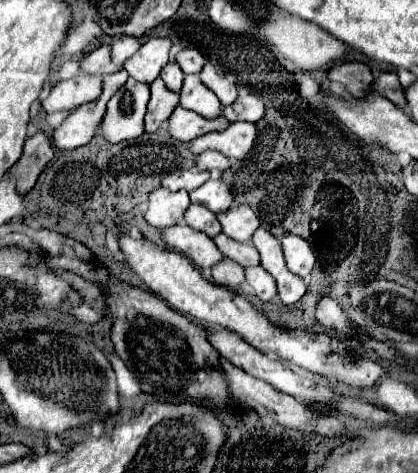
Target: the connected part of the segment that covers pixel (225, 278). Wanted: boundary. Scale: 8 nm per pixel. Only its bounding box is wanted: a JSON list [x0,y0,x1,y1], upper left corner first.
[212,258,244,290]

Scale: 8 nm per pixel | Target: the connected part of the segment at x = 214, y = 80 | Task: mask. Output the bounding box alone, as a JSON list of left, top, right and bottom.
[200,62,238,106]

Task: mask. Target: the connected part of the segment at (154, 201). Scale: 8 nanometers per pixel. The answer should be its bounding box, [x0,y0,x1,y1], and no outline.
[144,188,190,228]

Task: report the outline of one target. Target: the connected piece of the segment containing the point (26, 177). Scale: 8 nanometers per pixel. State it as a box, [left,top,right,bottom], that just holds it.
[8,132,54,196]

